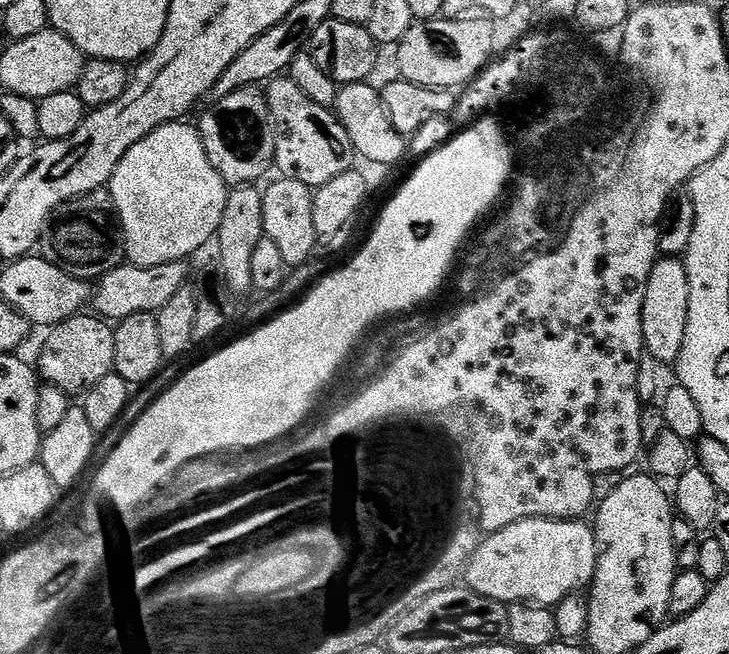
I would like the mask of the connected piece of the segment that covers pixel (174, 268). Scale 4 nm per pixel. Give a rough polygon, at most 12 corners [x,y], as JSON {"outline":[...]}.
{"outline":[[185,261],[123,263],[94,288],[95,315],[160,312],[189,283]]}

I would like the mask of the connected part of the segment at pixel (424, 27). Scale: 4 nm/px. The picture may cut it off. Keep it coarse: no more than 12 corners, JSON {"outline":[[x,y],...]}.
{"outline":[[488,20],[413,22],[399,79],[463,89],[493,59]]}

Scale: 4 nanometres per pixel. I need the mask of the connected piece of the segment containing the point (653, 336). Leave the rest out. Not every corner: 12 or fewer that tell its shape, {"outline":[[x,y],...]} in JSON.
{"outline":[[657,259],[642,306],[646,352],[682,354],[690,310],[685,261]]}

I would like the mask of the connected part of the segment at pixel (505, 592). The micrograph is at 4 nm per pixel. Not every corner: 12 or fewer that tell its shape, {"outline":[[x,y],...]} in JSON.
{"outline":[[523,520],[485,535],[467,587],[555,606],[591,585],[595,531]]}

